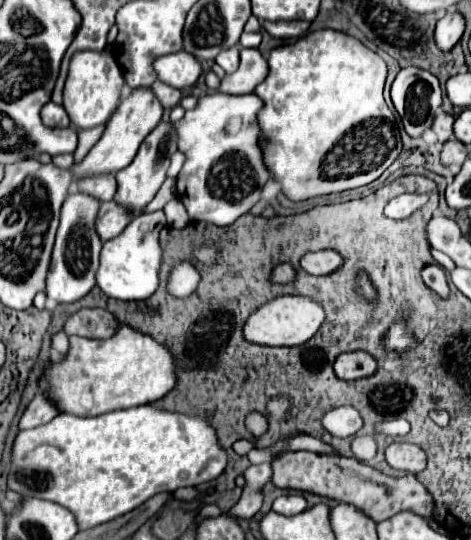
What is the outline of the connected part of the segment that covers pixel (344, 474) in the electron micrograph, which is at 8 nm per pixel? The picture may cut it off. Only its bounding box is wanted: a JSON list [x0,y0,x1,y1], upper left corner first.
[271,452,433,524]

